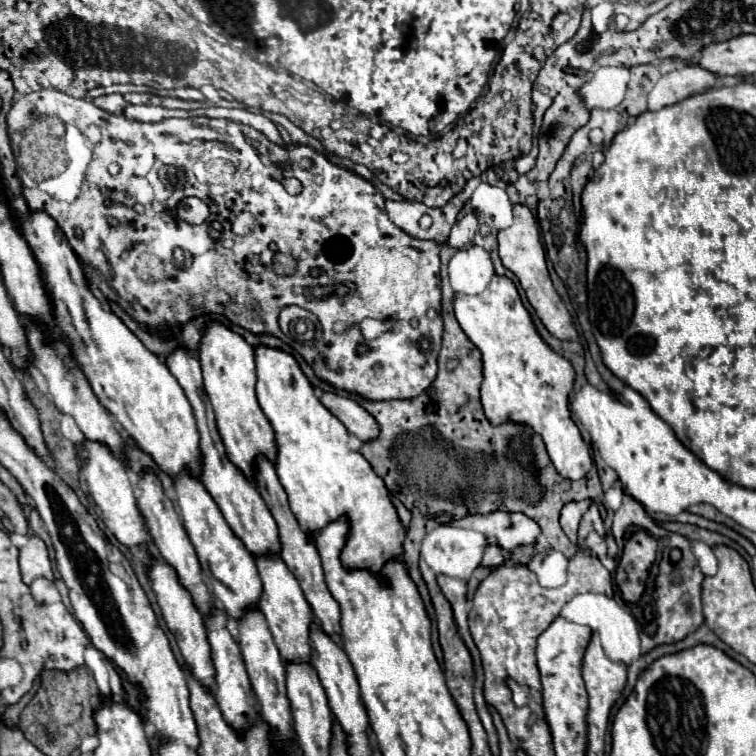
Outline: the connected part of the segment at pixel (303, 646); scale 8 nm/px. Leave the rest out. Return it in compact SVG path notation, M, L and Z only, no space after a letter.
M277 553L269 555L257 555L255 557L259 577L263 583L263 591L259 597L259 609L263 611L269 629L273 633L275 645L279 647L279 653L283 661L309 661L309 625L313 623L313 613L309 603L305 601L305 595L301 593L301 587L297 585L297 579L287 569L287 565L281 561Z

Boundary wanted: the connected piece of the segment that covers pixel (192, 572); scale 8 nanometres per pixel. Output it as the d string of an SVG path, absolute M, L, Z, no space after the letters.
M143 469L139 481L137 481L139 489L141 489L141 497L137 499L137 505L139 505L139 511L143 515L143 521L145 521L145 527L147 527L147 533L151 537L151 543L157 547L159 555L177 569L179 573L179 579L181 579L181 585L185 589L189 589L189 593L193 595L195 599L195 605L197 609L201 611L203 617L209 615L211 607L213 607L213 597L211 593L207 591L203 579L201 579L201 569L199 569L199 559L197 559L197 553L195 553L195 547L191 545L187 533L185 533L185 527L181 523L181 515L177 513L173 501L163 493L163 485L159 481L159 477L151 471L151 469Z

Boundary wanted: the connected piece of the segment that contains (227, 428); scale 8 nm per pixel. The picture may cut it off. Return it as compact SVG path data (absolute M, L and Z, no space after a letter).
M209 321L203 329L199 343L199 361L203 369L203 387L215 411L217 429L225 443L229 459L247 475L253 477L255 457L265 453L275 461L275 437L269 429L269 421L261 413L255 397L255 357L253 347L233 329L225 327L219 321Z

